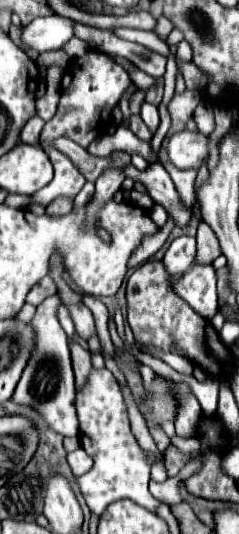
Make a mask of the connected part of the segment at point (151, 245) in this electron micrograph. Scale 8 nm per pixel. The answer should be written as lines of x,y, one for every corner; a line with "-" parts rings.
169,216
167,218
167,224
155,234
155,236
149,236
149,238
145,238
143,240
143,244
135,250
135,254
131,256
131,264
129,264
129,268
135,268
135,266
139,266
139,264
143,264
145,260
149,260
161,246
163,246
163,242
167,240
167,236
171,234
171,230
173,230
173,226
175,226
175,222
173,222
173,216

